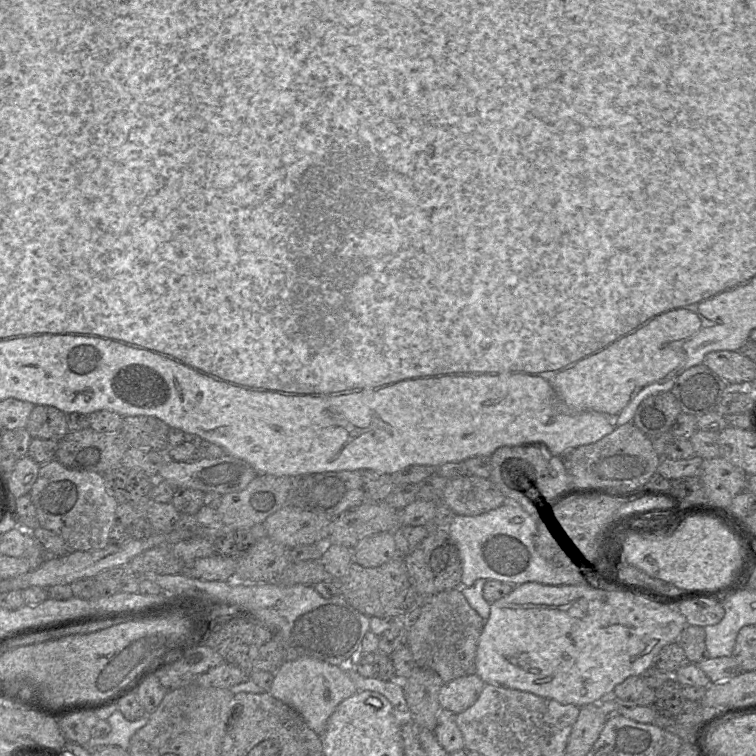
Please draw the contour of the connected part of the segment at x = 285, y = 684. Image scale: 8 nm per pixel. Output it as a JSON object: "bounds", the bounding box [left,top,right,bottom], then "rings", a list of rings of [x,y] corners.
{"bounds":[269,656,357,736],"rings":[[[300,656],[293,661],[284,661],[274,673],[269,693],[296,710],[310,729],[321,736],[329,717],[343,700],[357,692],[345,666],[331,665],[326,662]]]}

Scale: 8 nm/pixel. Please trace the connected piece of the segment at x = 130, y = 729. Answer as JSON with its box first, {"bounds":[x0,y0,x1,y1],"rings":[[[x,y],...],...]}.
{"bounds":[86,709,149,750],"rings":[[[116,709],[107,719],[110,724],[111,731],[105,737],[92,737],[86,747],[94,749],[101,746],[119,746],[128,750],[131,737],[140,728],[144,727],[149,721],[149,714],[135,720],[127,720],[123,714]]]}

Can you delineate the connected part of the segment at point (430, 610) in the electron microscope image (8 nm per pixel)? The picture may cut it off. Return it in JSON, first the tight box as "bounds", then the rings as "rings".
{"bounds":[407,589,485,683],"rings":[[[461,589],[421,598],[421,613],[408,629],[407,646],[415,666],[436,672],[444,683],[476,672],[475,656],[485,620],[469,605]]]}

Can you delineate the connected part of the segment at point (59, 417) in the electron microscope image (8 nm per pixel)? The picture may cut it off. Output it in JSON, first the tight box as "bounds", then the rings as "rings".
{"bounds":[26,405,68,441],"rings":[[[35,405],[26,427],[32,438],[59,441],[68,432],[67,415],[49,405]]]}

